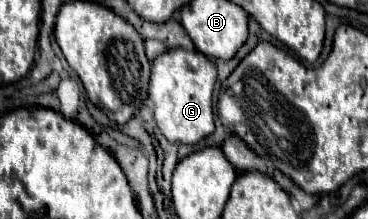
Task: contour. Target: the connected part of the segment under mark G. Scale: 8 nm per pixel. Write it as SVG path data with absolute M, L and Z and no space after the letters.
M174 48L174 50L166 50L152 62L148 98L154 104L154 122L160 128L160 132L166 136L166 140L180 144L196 144L198 140L214 132L214 108L212 108L214 84L216 84L216 68L208 58L204 58L198 52L192 54L182 48Z

